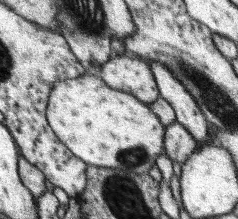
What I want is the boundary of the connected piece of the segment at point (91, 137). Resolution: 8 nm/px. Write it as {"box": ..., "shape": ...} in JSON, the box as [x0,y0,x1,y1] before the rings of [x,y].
{"box":[47,73,167,175],"shape":[[[86,73],[78,79],[68,78],[56,83],[50,96],[47,117],[60,141],[88,165],[119,168],[138,175],[148,174],[165,151],[167,127],[162,125],[160,117],[134,94],[110,87],[100,76]]]}

